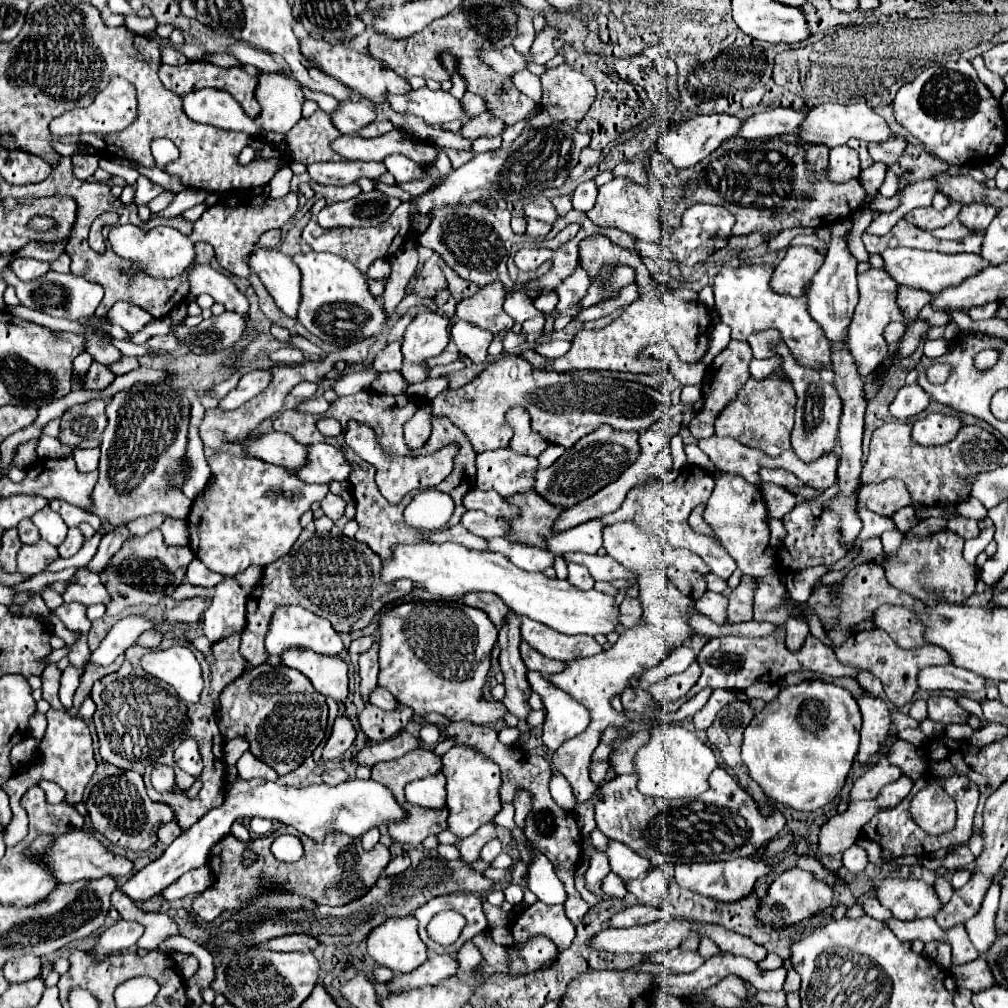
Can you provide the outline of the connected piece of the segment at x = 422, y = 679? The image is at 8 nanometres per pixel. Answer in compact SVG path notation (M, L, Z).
M424 600L424 602L406 602L406 604L400 604L400 606L394 606L392 610L384 612L380 616L380 654L378 654L380 674L378 674L378 684L384 686L386 690L390 690L392 696L398 702L410 706L418 716L426 716L430 712L438 712L438 714L442 714L442 716L446 716L450 720L468 720L468 722L480 724L480 726L494 726L508 712L508 708L502 702L486 702L484 694L482 694L482 688L484 688L484 682L486 682L486 676L488 676L488 670L490 670L490 652L492 652L496 640L498 640L498 630L490 622L486 612L482 612L478 608L470 608L470 606L462 604L460 600L446 600L446 602L444 600Z

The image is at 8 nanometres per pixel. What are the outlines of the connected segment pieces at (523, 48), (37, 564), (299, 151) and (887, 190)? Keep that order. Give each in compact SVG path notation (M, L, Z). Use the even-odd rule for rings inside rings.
M522 34L517 36L513 40L513 46L516 50L520 50L522 54L526 54L528 50L530 50L530 46L532 46L532 42L534 42L534 38L536 38L536 34Z
M48 542L38 544L22 544L16 554L17 570L29 575L36 575L44 571L45 567L59 557L57 548Z
M316 110L310 118L302 118L288 134L260 132L268 144L284 144L282 150L290 162L346 162L344 156L332 150L332 142L342 132L332 124L324 110Z
M888 170L888 174L886 174L886 180L882 182L882 186L880 186L880 194L882 196L886 196L886 198L890 198L890 196L894 196L896 194L896 190L898 190L898 176L892 172L892 170Z

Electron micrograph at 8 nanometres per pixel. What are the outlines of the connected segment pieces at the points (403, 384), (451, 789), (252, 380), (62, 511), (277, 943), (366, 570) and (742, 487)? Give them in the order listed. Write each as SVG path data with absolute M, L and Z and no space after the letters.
M384 372L384 374L378 374L376 378L378 380L374 380L370 388L380 394L402 394L410 386L400 372Z
M455 745L442 756L442 772L446 776L446 806L450 810L448 830L458 838L466 838L474 834L482 824L488 824L502 810L500 802L500 786L502 776L496 762L478 752L476 748L466 745Z
M252 370L248 374L244 374L238 382L238 386L218 404L220 410L236 410L240 408L244 402L252 400L256 394L260 394L262 390L268 388L268 384L272 382L272 372L268 370Z
M58 498L50 500L50 508L52 508L54 512L58 512L70 528L72 528L72 526L78 526L80 522L90 522L95 530L98 530L100 526L102 526L102 520L100 520L98 516L94 516L94 514L90 514L88 510L82 510L82 508L78 508L78 506L72 506L72 504L64 502L64 500L58 500Z
M290 934L282 938L272 938L266 944L266 948L274 952L308 952L308 950L314 950L316 946L318 946L318 940L306 934Z
M304 530L286 556L264 568L262 580L250 592L240 654L250 666L258 666L268 660L270 654L264 648L264 638L270 628L272 614L280 606L304 606L326 618L336 632L354 632L366 628L386 604L414 590L412 580L398 580L392 584L382 582L380 570L382 558L356 538Z
M718 472L716 488L714 488L710 500L706 502L704 520L714 528L716 536L720 538L720 544L724 546L724 550L728 554L732 554L732 558L736 560L738 570L742 570L742 574L766 576L766 574L776 572L776 560L764 556L764 550L768 546L768 536L770 536L766 518L768 516L766 516L764 504L762 504L762 496L754 484L742 480L742 476Z

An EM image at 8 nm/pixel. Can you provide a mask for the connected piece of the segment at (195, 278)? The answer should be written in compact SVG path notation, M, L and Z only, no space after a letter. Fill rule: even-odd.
M196 264L190 274L190 298L196 298L200 294L210 294L216 302L224 304L226 310L232 312L248 312L248 298L238 290L238 286L222 272L212 270L210 266Z

